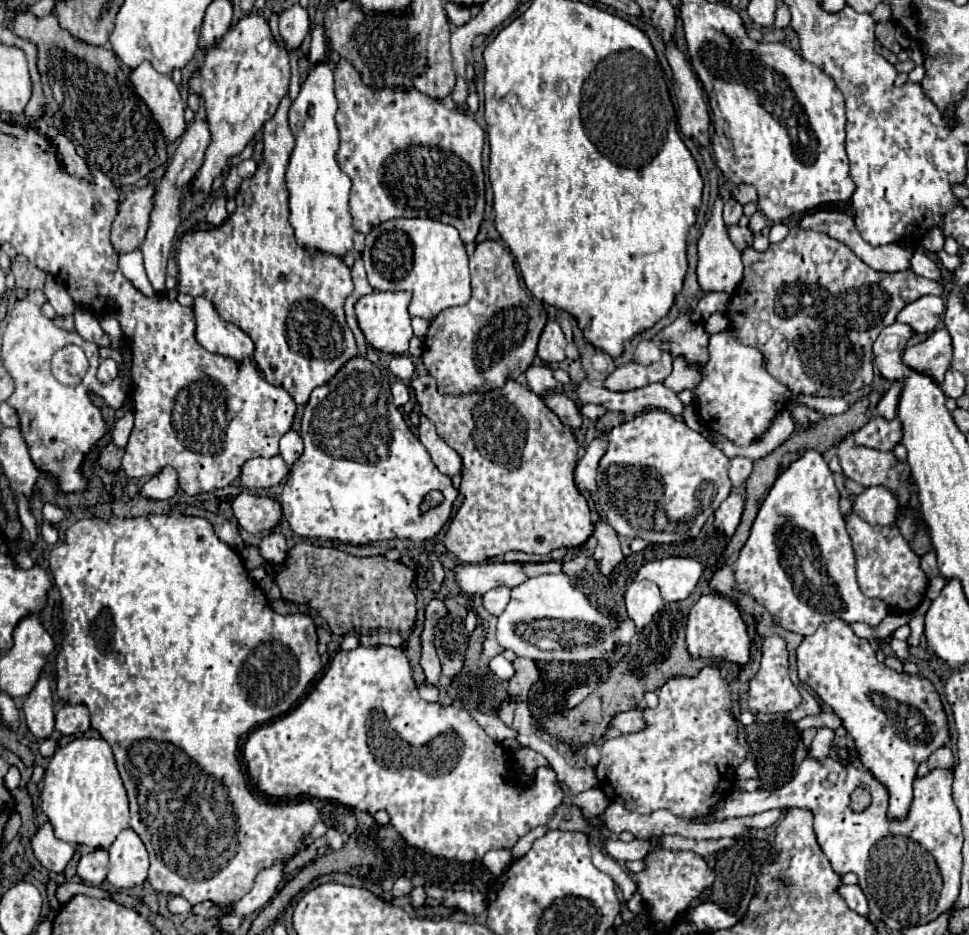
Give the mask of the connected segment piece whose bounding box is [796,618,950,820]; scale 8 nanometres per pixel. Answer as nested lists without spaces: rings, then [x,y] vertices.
[[[836,618],[828,624],[820,624],[812,636],[806,636],[798,650],[798,678],[808,684],[826,706],[842,720],[846,732],[854,738],[862,764],[868,772],[888,790],[888,820],[904,820],[908,808],[912,804],[912,782],[916,778],[916,770],[928,756],[946,746],[950,740],[948,718],[940,702],[940,694],[934,684],[922,676],[910,676],[906,672],[896,672],[886,664],[876,660],[876,652],[866,638],[858,638],[850,624]]]

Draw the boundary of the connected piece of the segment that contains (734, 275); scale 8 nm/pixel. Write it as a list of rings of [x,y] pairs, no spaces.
[[[716,198],[712,216],[708,220],[708,224],[702,230],[702,236],[698,240],[698,268],[696,268],[696,276],[698,276],[698,284],[702,290],[706,292],[734,292],[734,288],[738,286],[738,280],[742,280],[742,258],[740,258],[740,250],[732,244],[726,224],[722,220],[722,200]]]

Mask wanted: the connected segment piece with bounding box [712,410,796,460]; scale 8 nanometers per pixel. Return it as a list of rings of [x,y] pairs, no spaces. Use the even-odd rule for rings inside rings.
[[[782,410],[782,412],[774,418],[770,430],[768,430],[760,440],[754,440],[750,446],[736,446],[736,444],[732,444],[730,440],[726,440],[724,436],[718,436],[718,434],[712,434],[712,438],[718,442],[718,446],[722,448],[722,452],[724,452],[728,458],[746,456],[746,458],[750,458],[750,460],[758,460],[758,458],[770,454],[774,448],[778,448],[778,446],[794,432],[794,428],[796,428],[796,426],[794,426],[792,416],[790,416],[786,410]]]

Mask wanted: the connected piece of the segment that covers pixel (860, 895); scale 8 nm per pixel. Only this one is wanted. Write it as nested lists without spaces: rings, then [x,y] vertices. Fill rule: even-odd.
[[[856,884],[856,886],[842,886],[840,888],[840,892],[842,892],[842,896],[844,896],[844,900],[850,904],[850,908],[854,910],[854,912],[858,912],[858,914],[862,914],[862,916],[866,916],[868,914],[868,902],[866,902],[866,896],[864,896],[864,892],[862,892],[862,888]]]

